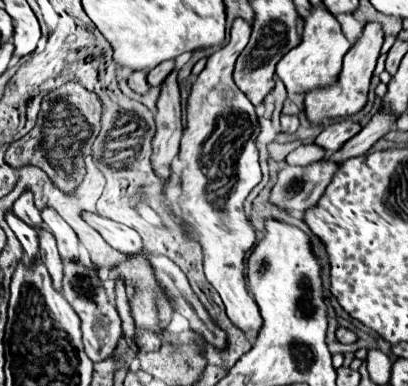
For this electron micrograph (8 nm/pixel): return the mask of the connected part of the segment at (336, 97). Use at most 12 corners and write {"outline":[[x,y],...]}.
{"outline":[[366,24],[338,82],[306,94],[310,124],[366,106],[384,34]]}

